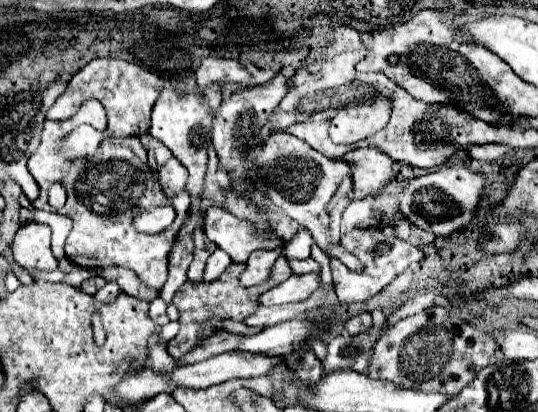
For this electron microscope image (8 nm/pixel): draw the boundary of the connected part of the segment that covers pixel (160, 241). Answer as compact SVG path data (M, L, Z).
M85 101L71 119L43 123L41 145L29 157L29 171L41 187L39 197L31 205L43 211L53 211L53 207L47 203L47 189L53 181L61 179L67 189L67 205L57 213L73 219L73 229L65 241L67 259L85 269L103 269L109 265L131 269L141 279L141 283L145 283L155 291L161 291L167 279L169 251L177 241L179 229L189 219L187 201L185 205L175 205L177 219L165 233L161 235L137 233L137 229L133 227L133 217L137 209L169 205L169 201L161 201L161 185L157 183L157 179L153 179L153 173L149 169L143 169L143 159L147 159L147 151L139 143L139 137L121 137L121 139L107 137L101 145L101 155L89 161L85 159L67 161L59 155L53 157L51 141L61 139L73 129L73 125L81 125L81 123L89 123L89 125L95 125L97 129L103 129L101 125L107 125L103 105L99 101Z

